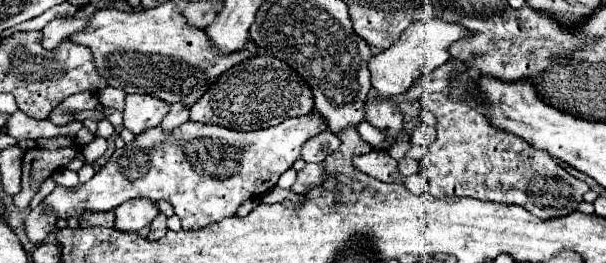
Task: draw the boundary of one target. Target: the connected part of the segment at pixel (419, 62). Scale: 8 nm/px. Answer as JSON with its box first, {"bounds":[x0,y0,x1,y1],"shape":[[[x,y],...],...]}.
{"bounds":[368,18,470,98],"shape":[[[438,18],[426,20],[426,22],[416,22],[414,26],[408,26],[400,40],[394,42],[390,48],[386,48],[384,52],[376,54],[368,68],[370,68],[370,76],[372,76],[372,88],[382,96],[382,98],[392,98],[396,94],[404,94],[412,82],[416,78],[420,78],[420,74],[432,72],[438,66],[442,66],[448,58],[450,58],[450,46],[456,40],[468,38],[470,30],[466,30],[462,24],[450,24],[450,22],[442,22]]]}

